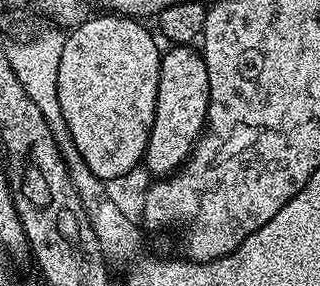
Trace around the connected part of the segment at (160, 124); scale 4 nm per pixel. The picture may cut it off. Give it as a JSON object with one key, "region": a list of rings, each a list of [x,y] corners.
{"region":[[[191,45],[168,46],[159,60],[159,84],[153,129],[149,133],[149,141],[143,154],[142,166],[147,167],[151,177],[166,177],[183,166],[191,156],[203,128],[207,126],[208,109],[209,69],[202,54]]]}

